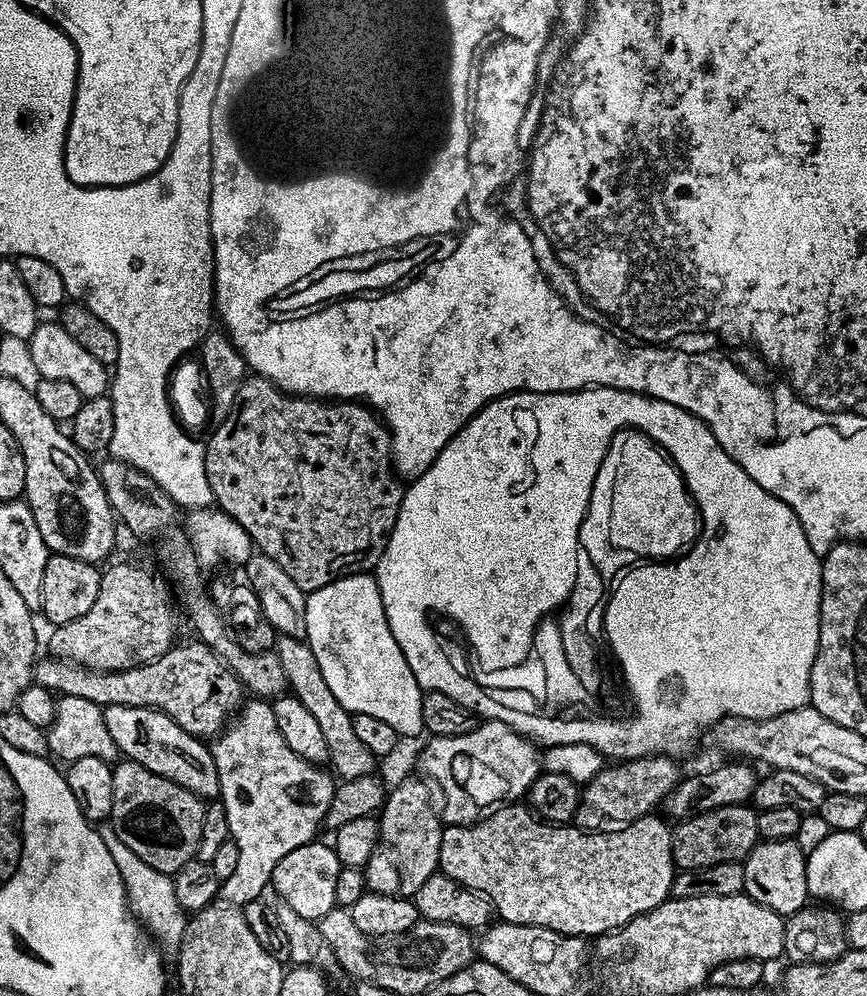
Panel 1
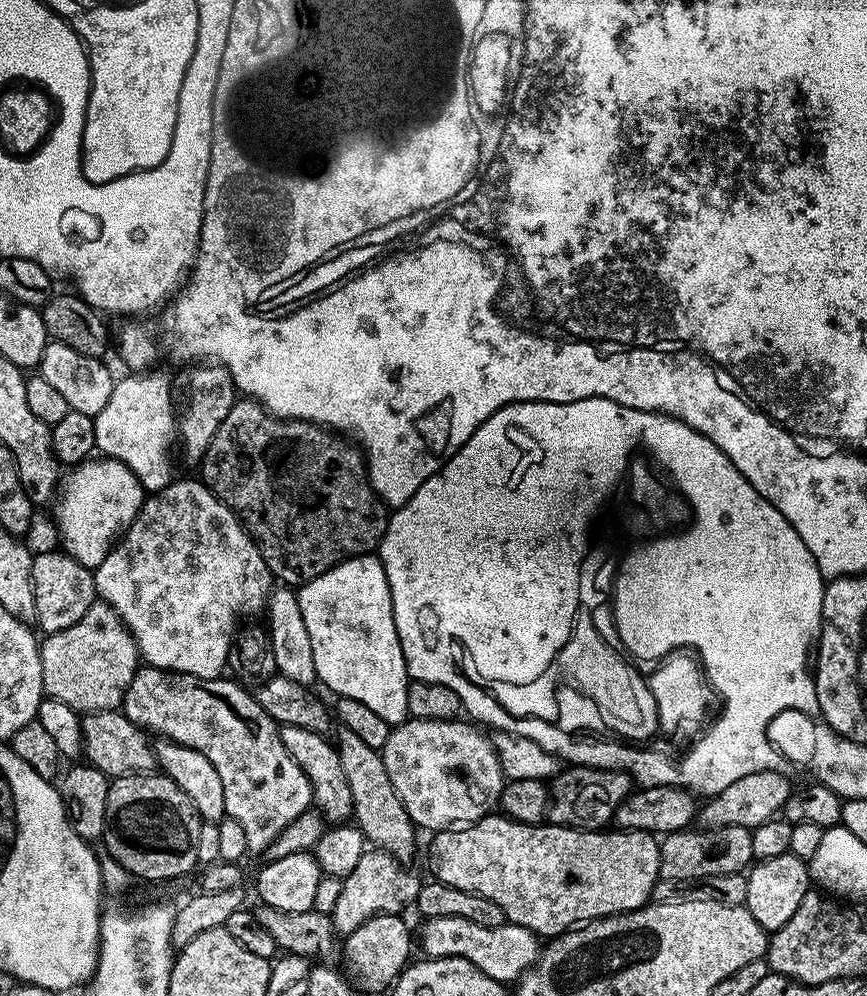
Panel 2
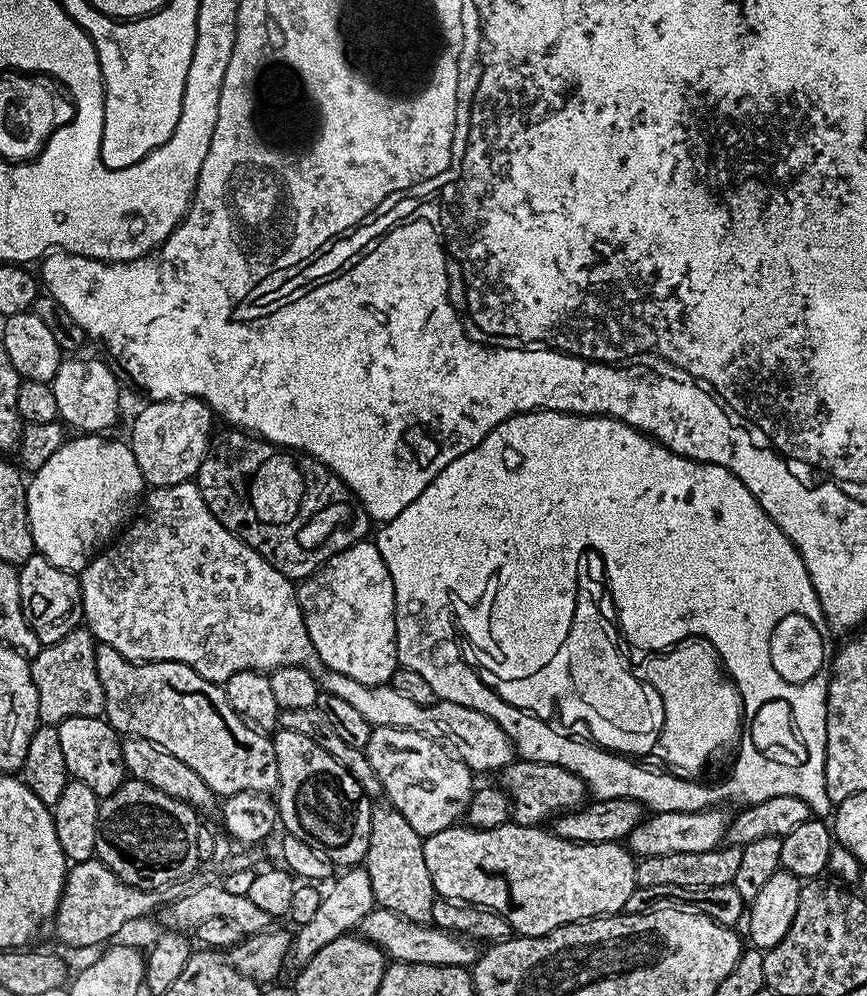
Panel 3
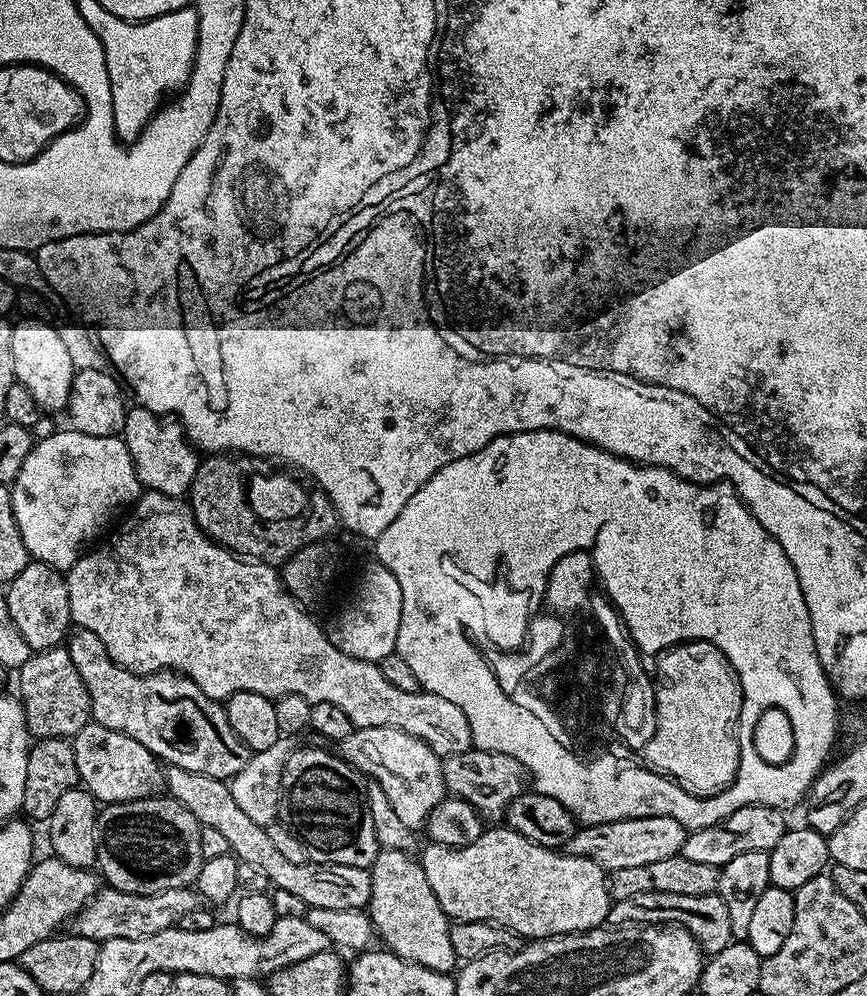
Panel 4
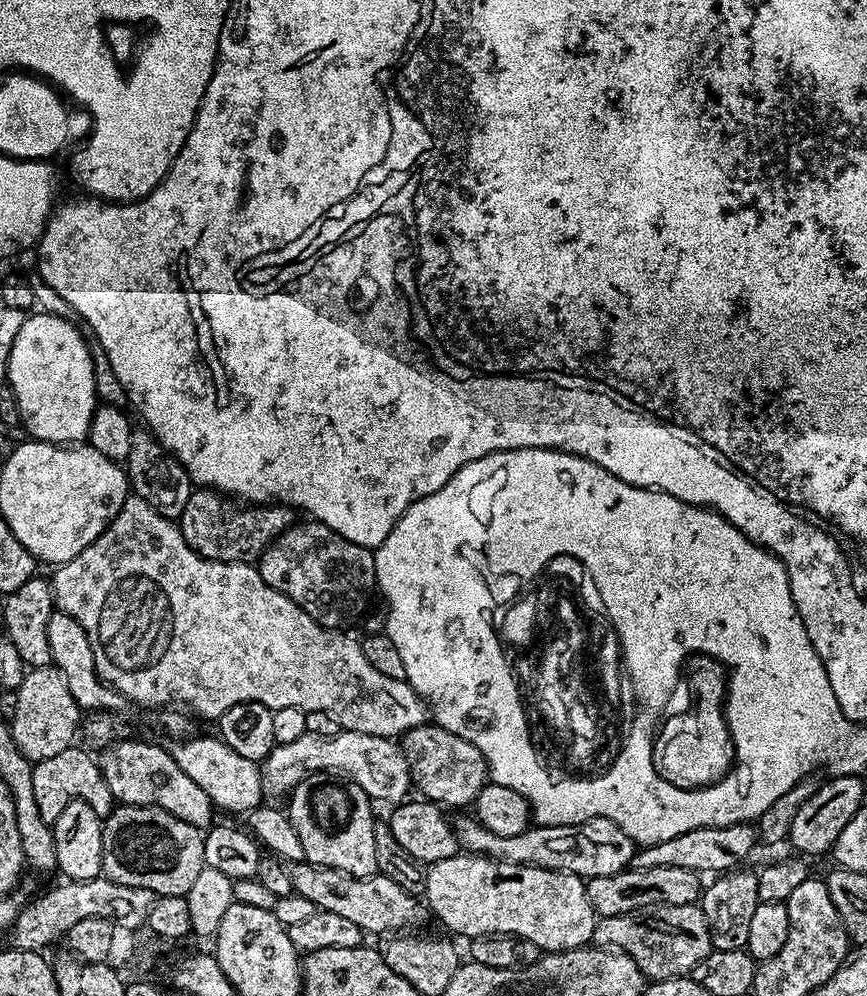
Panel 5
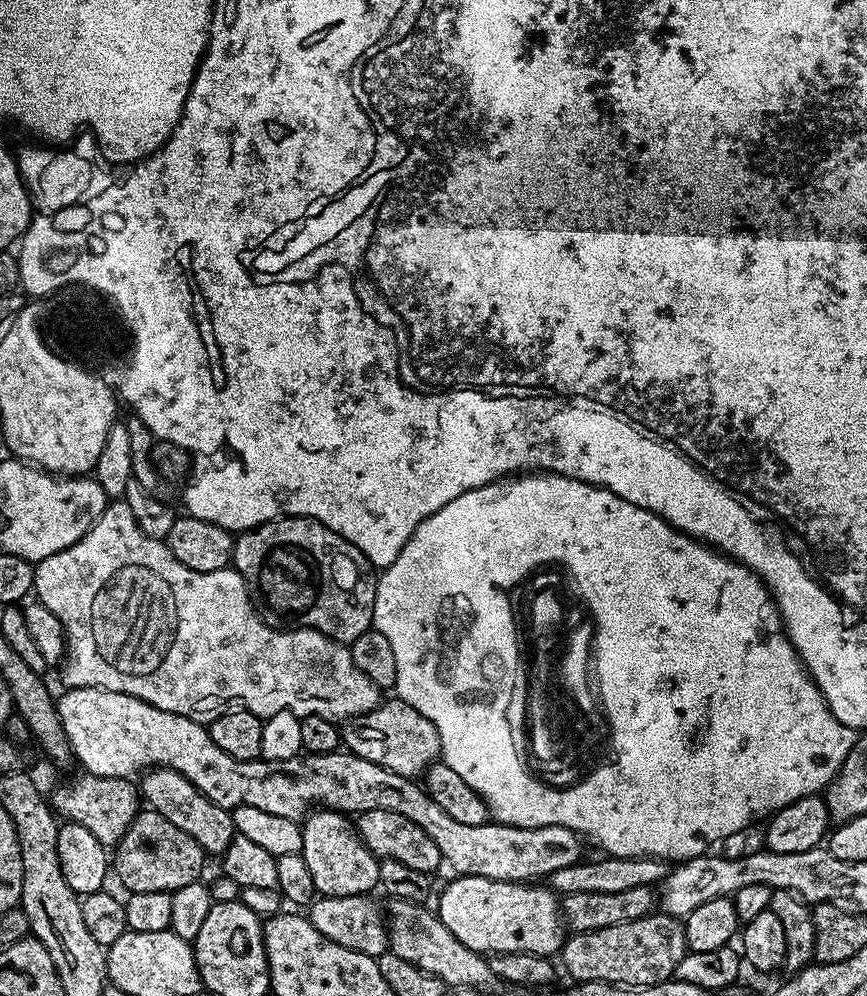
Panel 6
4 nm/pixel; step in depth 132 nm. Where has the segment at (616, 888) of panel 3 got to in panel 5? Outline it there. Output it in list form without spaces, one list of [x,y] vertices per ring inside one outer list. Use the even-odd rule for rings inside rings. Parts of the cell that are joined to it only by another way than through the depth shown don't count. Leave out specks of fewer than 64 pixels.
[[[457,854],[454,858],[446,858],[442,862],[431,865],[427,869],[427,873],[426,890],[424,891],[423,899],[426,901],[431,915],[433,912],[450,931],[457,932],[458,935],[464,936],[463,938],[471,938],[473,936],[521,936],[530,942],[534,942],[534,946],[538,946],[541,953],[544,954],[549,952],[569,952],[575,948],[583,948],[592,944],[592,935],[594,934],[594,926],[598,917],[596,911],[592,908],[590,898],[586,898],[586,883],[581,877],[569,872],[555,872],[545,868],[535,868],[529,864],[505,864],[503,860],[493,860],[487,856],[475,854]]]

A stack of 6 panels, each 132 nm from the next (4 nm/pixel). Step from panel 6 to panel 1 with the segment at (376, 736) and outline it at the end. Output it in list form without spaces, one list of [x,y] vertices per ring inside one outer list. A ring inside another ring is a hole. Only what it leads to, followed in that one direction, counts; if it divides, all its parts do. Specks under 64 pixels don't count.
[[[653,754],[604,767],[590,783],[581,787],[575,827],[586,832],[610,832],[655,813],[682,779],[682,771],[672,760],[668,754]]]

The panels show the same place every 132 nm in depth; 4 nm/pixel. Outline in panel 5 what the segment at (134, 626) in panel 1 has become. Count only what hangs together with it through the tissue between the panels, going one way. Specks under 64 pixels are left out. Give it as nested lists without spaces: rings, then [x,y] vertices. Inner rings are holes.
[[[55,666],[28,668],[16,693],[20,701],[10,727],[14,742],[26,759],[35,762],[54,758],[54,754],[62,754],[62,750],[77,743],[76,732],[78,736],[82,728],[82,709],[74,702],[66,678]]]

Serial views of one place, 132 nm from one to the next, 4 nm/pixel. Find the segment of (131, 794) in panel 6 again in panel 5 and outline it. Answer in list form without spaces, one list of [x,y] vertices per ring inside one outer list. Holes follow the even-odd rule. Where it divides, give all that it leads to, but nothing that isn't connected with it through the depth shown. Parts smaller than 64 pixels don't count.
[[[80,746],[62,750],[62,754],[54,754],[54,758],[35,761],[32,773],[34,774],[34,799],[38,802],[38,814],[42,814],[42,822],[55,824],[58,814],[62,814],[62,810],[66,810],[66,806],[75,800],[94,806],[94,814],[102,818],[114,807],[110,786],[106,786],[106,778],[102,774],[99,763],[93,757],[91,760]]]

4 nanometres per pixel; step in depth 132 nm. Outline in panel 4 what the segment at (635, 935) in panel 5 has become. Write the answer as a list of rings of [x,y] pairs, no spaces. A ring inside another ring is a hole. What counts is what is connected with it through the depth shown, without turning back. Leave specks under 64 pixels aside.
[[[634,894],[634,898],[622,898],[613,903],[607,923],[612,926],[639,926],[659,924],[685,928],[697,940],[705,953],[711,954],[733,943],[730,930],[730,910],[719,894],[695,896],[694,894]]]

